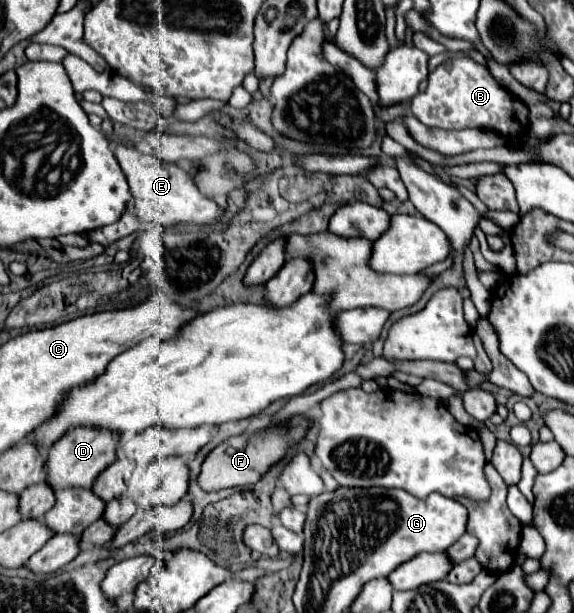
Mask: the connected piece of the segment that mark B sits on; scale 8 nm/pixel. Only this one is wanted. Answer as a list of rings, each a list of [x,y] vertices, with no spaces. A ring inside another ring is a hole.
[[[468,57],[452,59],[432,71],[428,75],[428,89],[424,93],[418,93],[410,101],[410,107],[412,113],[428,127],[478,127],[502,133],[504,137],[516,137],[528,125],[528,107],[522,101],[514,101],[484,65],[478,65]]]

